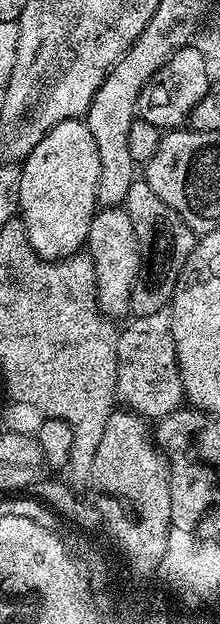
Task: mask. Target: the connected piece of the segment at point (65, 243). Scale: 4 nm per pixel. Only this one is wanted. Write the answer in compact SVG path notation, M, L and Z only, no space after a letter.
M84 120L64 121L31 150L20 166L19 220L25 224L31 247L44 261L70 257L89 240L89 228L99 206L99 151Z

